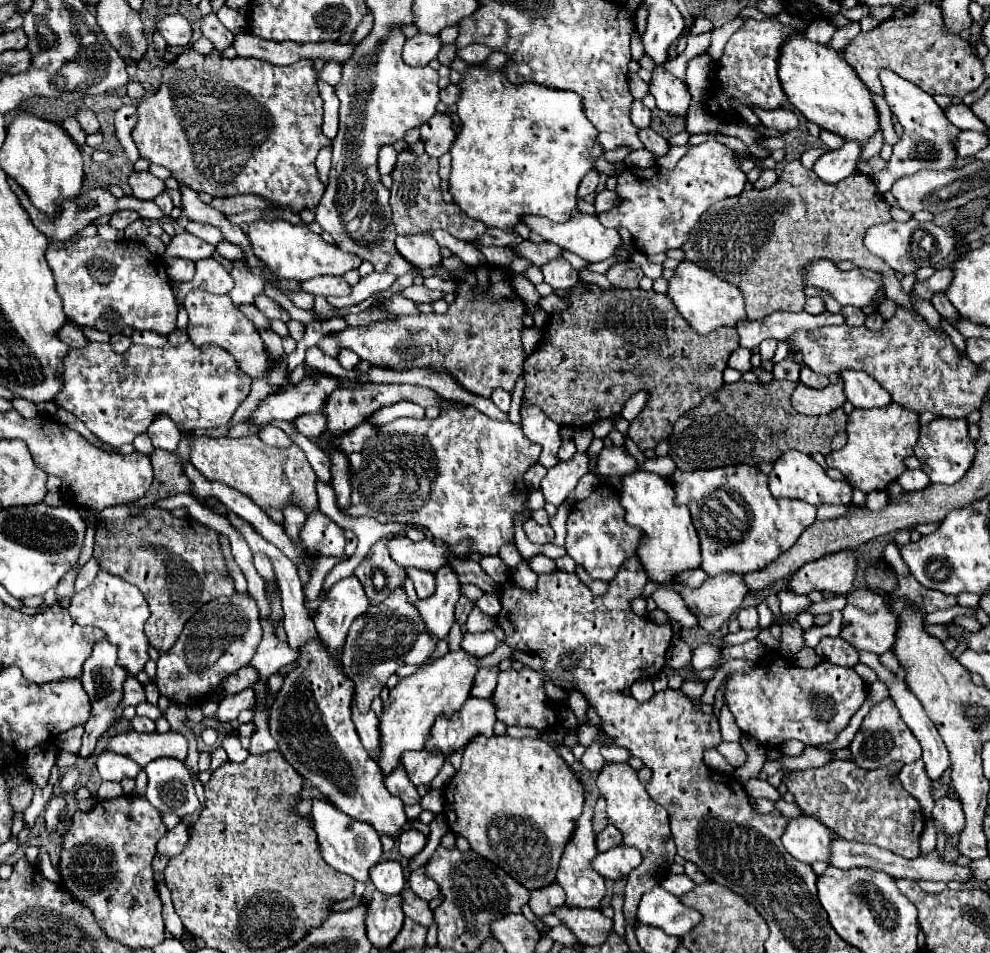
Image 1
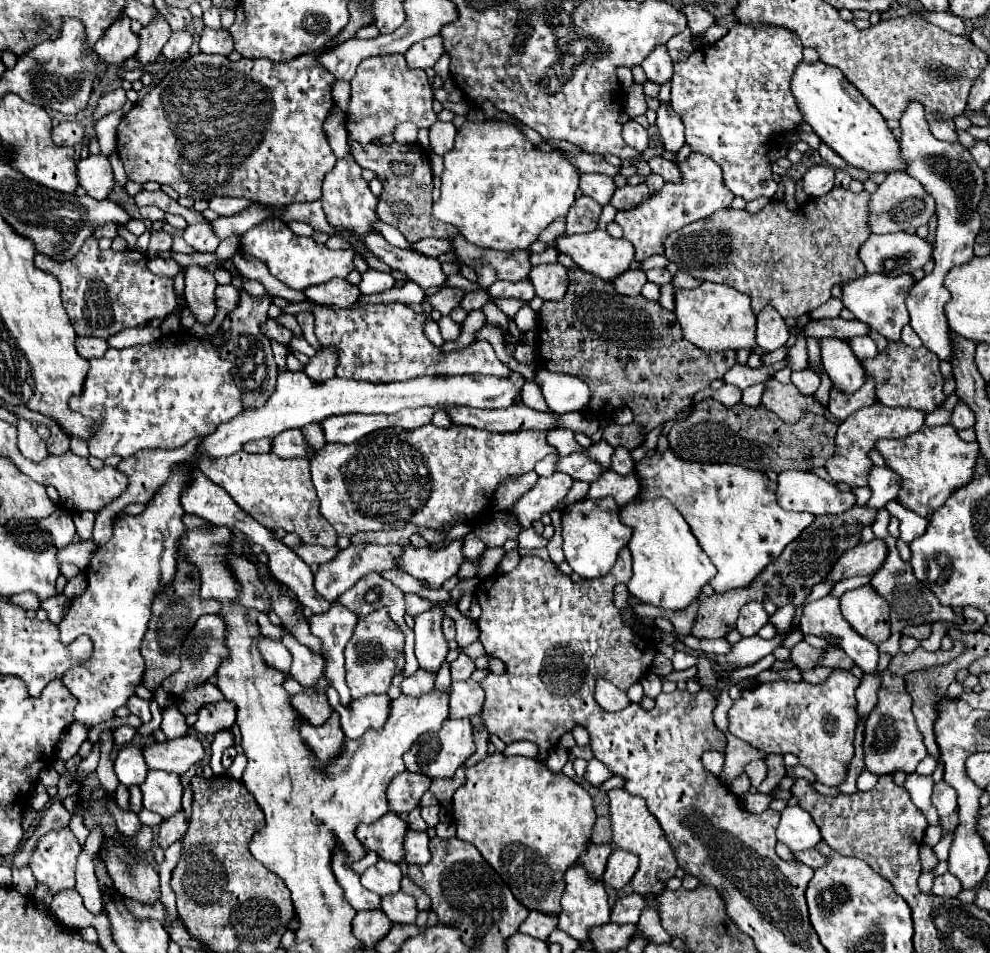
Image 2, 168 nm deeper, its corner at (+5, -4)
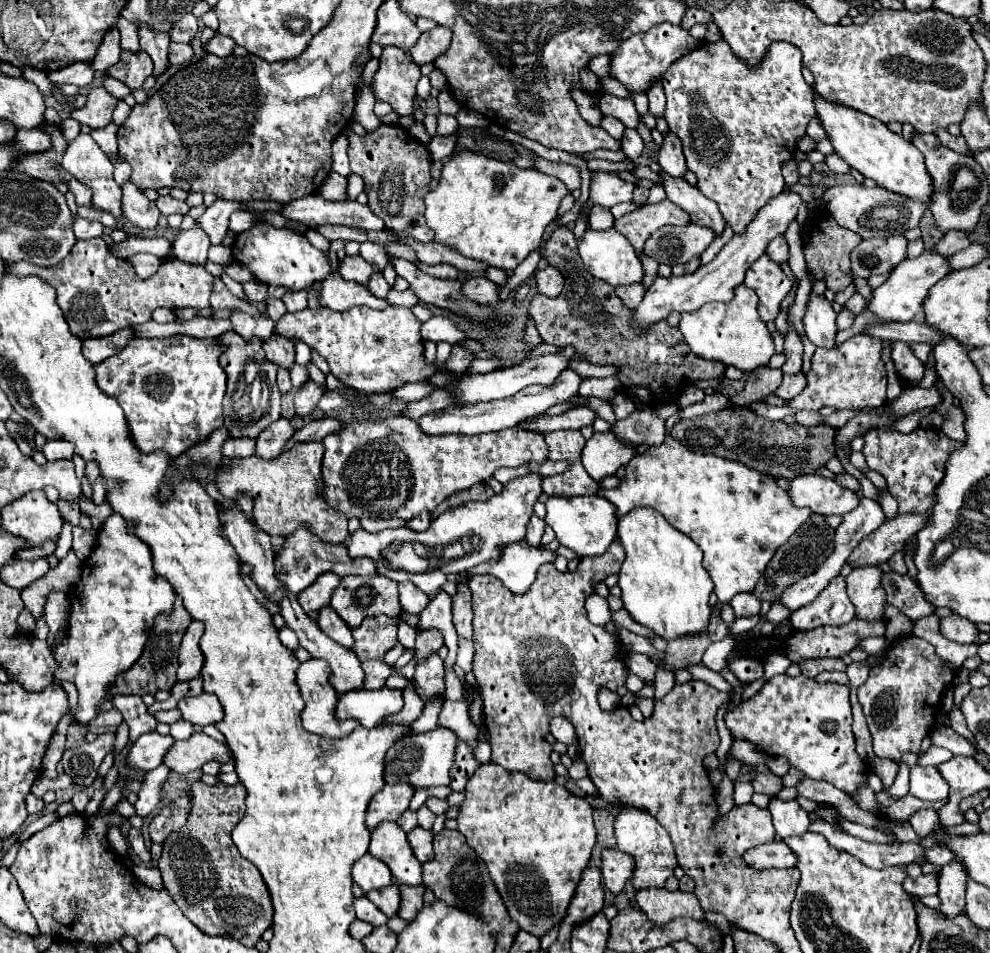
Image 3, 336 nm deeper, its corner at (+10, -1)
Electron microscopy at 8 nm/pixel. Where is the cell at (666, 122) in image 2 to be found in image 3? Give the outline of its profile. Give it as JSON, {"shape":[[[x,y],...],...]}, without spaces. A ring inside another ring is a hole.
{"shape":[[[673,131],[663,133],[663,143],[659,149],[659,165],[665,173],[675,177],[683,177],[683,173],[687,171],[685,157],[681,151],[681,139]]]}

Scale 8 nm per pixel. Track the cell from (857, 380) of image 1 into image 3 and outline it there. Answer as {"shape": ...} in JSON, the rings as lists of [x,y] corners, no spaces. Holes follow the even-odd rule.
{"shape":[[[811,293],[811,301],[803,317],[803,323],[805,323],[807,337],[815,347],[825,347],[825,349],[835,347],[835,335],[837,335],[835,317],[837,313],[833,311],[831,303]]]}

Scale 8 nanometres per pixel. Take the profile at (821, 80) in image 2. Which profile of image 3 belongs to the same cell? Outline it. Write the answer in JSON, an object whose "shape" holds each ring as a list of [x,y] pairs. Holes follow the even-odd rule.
{"shape":[[[813,91],[813,103],[817,111],[817,119],[821,121],[835,153],[849,163],[849,167],[857,169],[863,177],[871,177],[879,187],[885,187],[889,191],[909,195],[915,199],[929,201],[931,195],[931,179],[925,171],[923,155],[913,147],[913,143],[905,141],[901,135],[887,129],[885,123],[855,111],[851,107],[831,103],[825,97],[821,97],[817,91]]]}

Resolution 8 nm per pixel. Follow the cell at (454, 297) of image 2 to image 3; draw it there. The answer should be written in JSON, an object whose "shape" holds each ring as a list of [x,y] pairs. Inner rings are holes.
{"shape":[[[471,277],[471,279],[463,281],[461,295],[465,295],[471,301],[483,303],[483,305],[491,305],[491,303],[499,301],[497,285],[491,283],[489,279],[485,279],[485,277]]]}

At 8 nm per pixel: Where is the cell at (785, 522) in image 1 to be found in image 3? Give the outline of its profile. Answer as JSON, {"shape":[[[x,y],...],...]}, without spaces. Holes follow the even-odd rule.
{"shape":[[[680,409],[665,421],[665,441],[661,445],[649,447],[643,455],[635,455],[625,471],[625,477],[615,489],[599,489],[599,495],[609,499],[617,507],[617,517],[623,517],[633,507],[649,505],[661,511],[673,527],[691,537],[703,551],[703,567],[715,583],[715,595],[719,603],[729,603],[737,593],[751,591],[761,575],[765,573],[767,563],[795,531],[809,517],[809,509],[797,509],[789,503],[787,491],[783,491],[773,477],[763,475],[745,467],[743,463],[725,461],[715,455],[697,455],[677,443],[670,435],[671,428],[680,420]]]}

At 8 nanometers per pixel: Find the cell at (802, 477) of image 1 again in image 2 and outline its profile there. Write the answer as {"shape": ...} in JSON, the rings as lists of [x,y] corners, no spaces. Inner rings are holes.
{"shape":[[[788,470],[778,474],[778,504],[792,512],[842,514],[856,504],[854,492],[840,492],[814,472]]]}

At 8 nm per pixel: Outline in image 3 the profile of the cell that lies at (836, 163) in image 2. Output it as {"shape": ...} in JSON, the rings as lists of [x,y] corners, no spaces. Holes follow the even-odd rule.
{"shape":[[[827,153],[827,155],[825,155],[825,163],[827,163],[827,167],[829,167],[833,173],[847,173],[847,171],[849,171],[849,165],[847,165],[837,153]]]}

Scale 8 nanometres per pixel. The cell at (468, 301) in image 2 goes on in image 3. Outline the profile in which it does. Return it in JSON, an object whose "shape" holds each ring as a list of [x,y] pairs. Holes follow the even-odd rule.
{"shape":[[[339,273],[329,275],[329,279],[319,283],[319,307],[327,307],[331,311],[345,311],[353,305],[371,307],[371,309],[385,309],[389,307],[387,299],[373,297],[365,285],[355,281],[341,279]]]}

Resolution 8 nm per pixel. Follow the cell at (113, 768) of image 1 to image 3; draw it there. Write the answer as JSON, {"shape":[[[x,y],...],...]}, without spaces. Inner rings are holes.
{"shape":[[[157,731],[143,733],[129,749],[125,763],[129,769],[137,771],[151,771],[157,765],[161,765],[161,759],[165,751],[171,747],[173,737],[163,737]]]}

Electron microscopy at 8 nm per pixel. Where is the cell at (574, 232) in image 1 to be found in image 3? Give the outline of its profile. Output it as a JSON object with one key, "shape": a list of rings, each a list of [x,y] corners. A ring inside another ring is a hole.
{"shape":[[[587,229],[585,235],[583,235],[583,239],[577,243],[577,253],[579,253],[579,257],[583,259],[585,269],[587,269],[593,277],[597,277],[597,279],[601,279],[601,281],[605,281],[605,283],[609,283],[609,285],[613,285],[613,287],[637,283],[637,281],[641,281],[641,277],[643,277],[641,261],[637,259],[635,249],[633,249],[631,243],[629,243],[621,233],[617,233],[615,229],[607,229],[607,231]]]}

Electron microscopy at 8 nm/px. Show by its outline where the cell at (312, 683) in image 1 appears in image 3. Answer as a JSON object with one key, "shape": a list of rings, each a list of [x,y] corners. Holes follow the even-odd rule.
{"shape":[[[383,821],[371,831],[369,853],[391,867],[395,883],[421,885],[421,863],[415,859],[405,831],[395,821]]]}

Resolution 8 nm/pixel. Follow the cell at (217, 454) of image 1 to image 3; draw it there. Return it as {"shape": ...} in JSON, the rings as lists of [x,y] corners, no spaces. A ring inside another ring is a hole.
{"shape":[[[321,441],[295,443],[293,449],[281,453],[273,461],[265,461],[257,455],[245,459],[231,457],[221,465],[221,471],[217,471],[215,485],[225,499],[251,497],[255,523],[269,535],[289,537],[299,527],[305,527],[325,543],[345,543],[349,539],[345,515],[331,511],[321,499],[321,459]]]}

